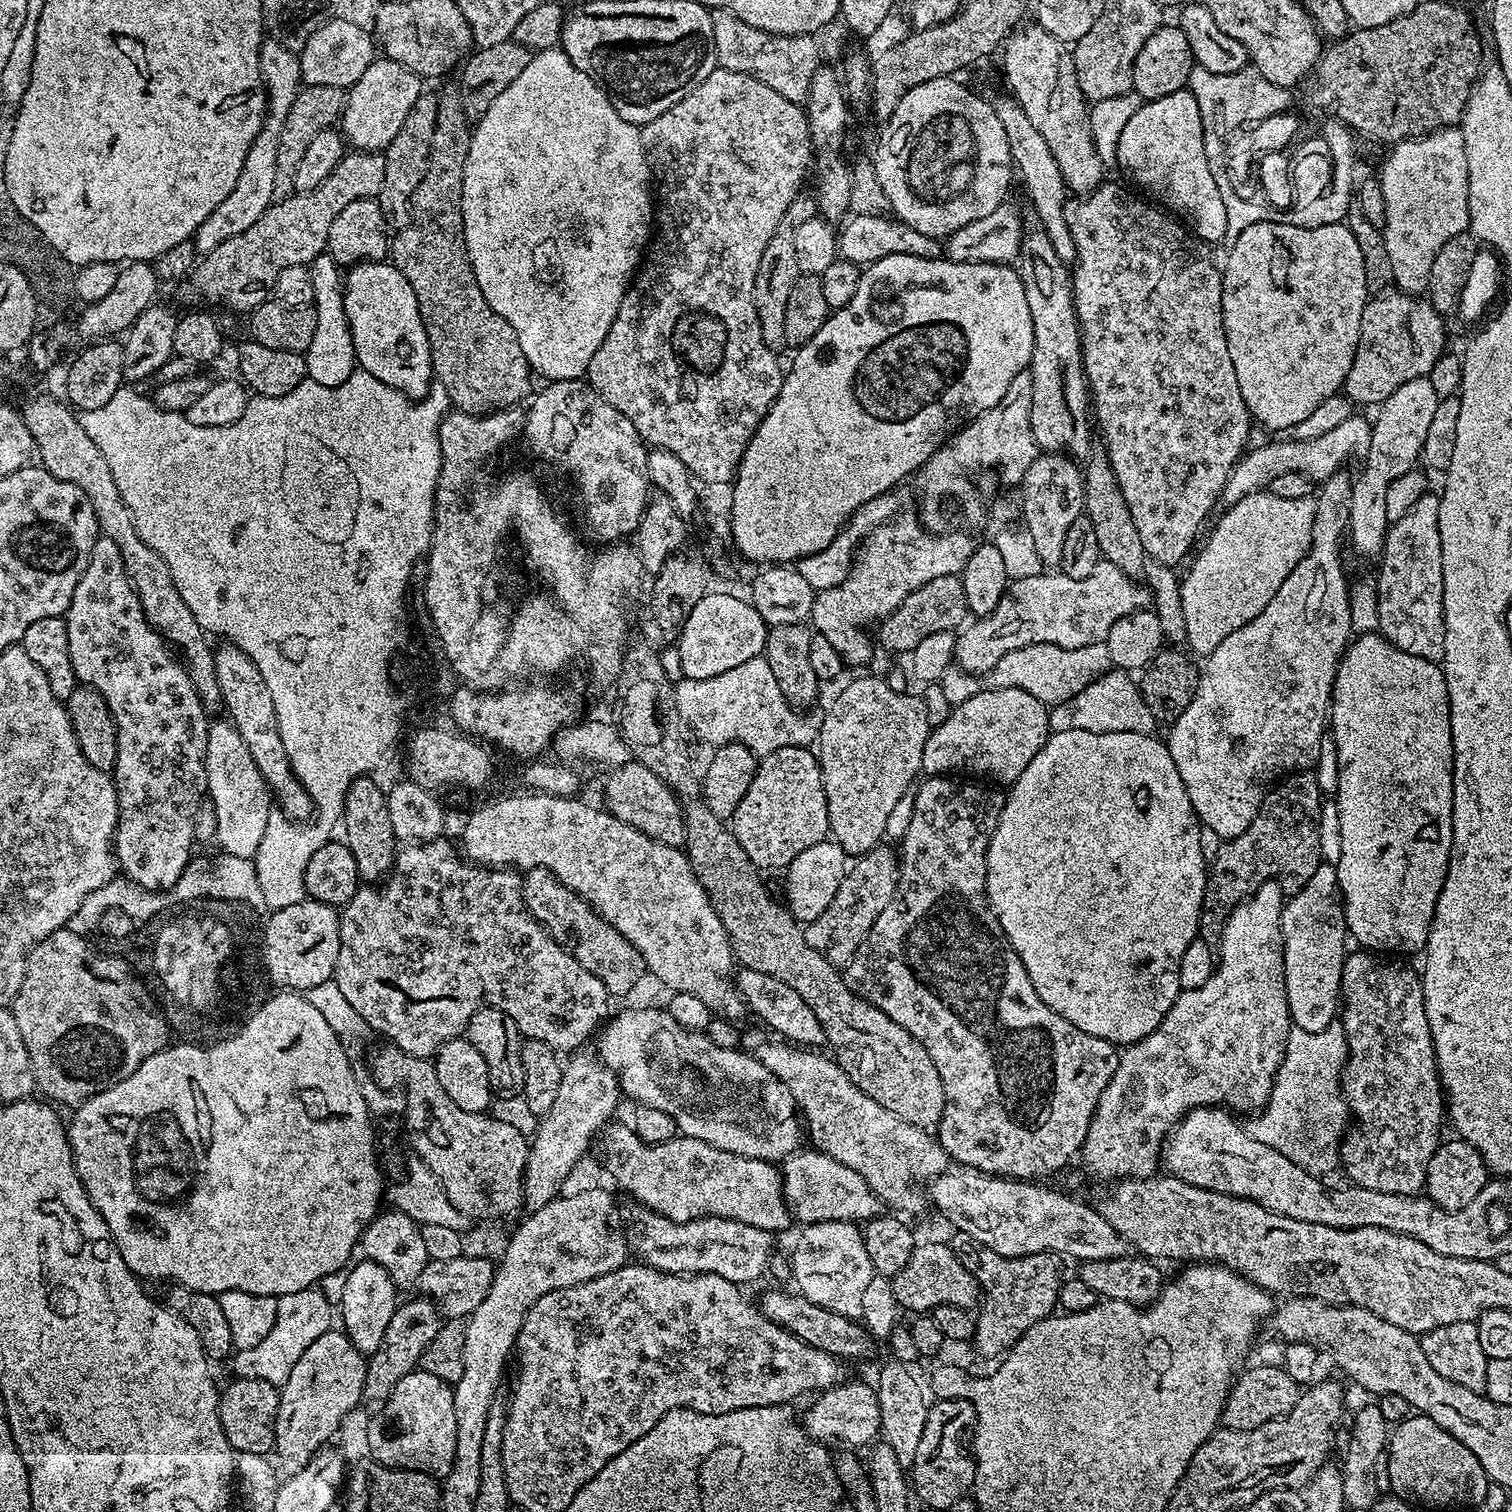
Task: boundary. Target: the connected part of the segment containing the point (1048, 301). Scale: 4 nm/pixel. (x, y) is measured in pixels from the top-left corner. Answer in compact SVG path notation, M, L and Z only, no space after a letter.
M1033 226L1025 231L1020 243L1018 271L1022 290L1026 290L1026 306L1030 306L1028 320L1034 322L1034 350L1030 354L1030 426L1037 449L1048 454L1087 457L1090 447L1090 393L1088 379L1084 376L1080 324L1076 321L1076 307L1072 301L1069 265L1054 254L1054 246L1050 246L1050 238L1043 228Z

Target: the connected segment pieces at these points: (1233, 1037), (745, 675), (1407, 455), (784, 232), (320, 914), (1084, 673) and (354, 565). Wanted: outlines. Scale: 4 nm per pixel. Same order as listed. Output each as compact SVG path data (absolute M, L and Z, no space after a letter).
M1276 882L1264 884L1237 908L1233 908L1227 913L1228 921L1225 922L1224 929L1220 932L1218 959L1215 961L1212 975L1206 978L1206 982L1201 988L1183 989L1180 995L1176 997L1174 1006L1170 1006L1166 1018L1162 1018L1159 1026L1150 1034L1146 1034L1146 1038L1127 1045L1120 1052L1120 1061L1114 1070L1114 1078L1110 1078L1106 1090L1102 1090L1096 1113L1092 1116L1092 1121L1090 1122L1090 1130L1084 1139L1082 1160L1084 1156L1084 1168L1090 1175L1097 1176L1100 1180L1108 1180L1107 1182L1116 1182L1121 1178L1157 1175L1158 1161L1162 1156L1162 1141L1172 1131L1173 1127L1179 1124L1194 1109L1205 1106L1227 1106L1237 1113L1252 1111L1252 1113L1255 1113L1257 1110L1263 1109L1264 1105L1267 1104L1276 1081L1276 1071L1280 1068L1280 1063L1284 1060L1284 1052L1288 1048L1288 1036L1293 1029L1290 1010L1287 1008L1286 986L1284 985L1284 939L1280 933L1280 915L1286 903L1286 892L1283 892L1278 885L1279 883Z
M763 655L750 658L748 662L735 666L724 674L718 674L717 677L706 678L704 681L677 679L675 686L678 710L682 714L684 723L694 733L695 739L697 736L698 739L712 744L711 746L741 744L748 747L757 757L763 758L774 750L782 750L786 746L808 748L817 743L821 721L817 717L815 720L814 717L808 716L812 714L805 714L789 706Z
M1428 377L1410 378L1403 386L1398 386L1390 398L1386 398L1375 409L1376 420L1371 421L1372 433L1370 434L1370 446L1362 457L1364 469L1352 481L1352 493L1350 494L1350 522L1347 535L1350 544L1357 548L1364 556L1379 557L1384 551L1384 539L1390 527L1388 511L1386 510L1386 490L1390 490L1390 482L1402 478L1402 474L1413 471L1421 463L1426 442L1426 430L1430 421L1434 418L1434 410L1438 410L1438 402L1442 399L1434 390L1434 386L1428 381Z
M801 194L790 202L786 214L778 230L774 230L774 238L766 246L762 254L762 262L758 262L758 274L754 274L754 310L758 314L758 326L762 330L762 342L770 346L770 350L777 354L788 348L786 342L786 302L790 298L790 286L798 282L802 275L798 266L797 248L794 243L794 234L798 226L810 222L810 218L818 215L816 197L812 194Z
M311 898L299 900L294 906L277 908L264 928L262 968L277 989L306 994L314 986L333 979L340 949L340 912L331 904Z
M1107 643L1091 644L1085 648L1059 648L1053 644L1031 644L1006 654L998 666L987 673L986 680L993 688L1017 688L1034 694L1044 704L1055 706L1074 698L1078 690L1086 690L1090 682L1105 676L1113 667Z
M357 370L350 374L350 378L346 378L346 382L342 382L333 388L330 386L318 386L318 382L306 379L298 386L294 386L294 390L290 390L290 394L282 394L281 396L253 395L246 406L246 414L242 414L242 418L238 418L236 424L194 426L194 422L187 420L183 412L167 413L166 410L160 410L152 398L147 395L144 397L142 393L135 392L132 388L135 387L121 386L114 394L114 398L110 398L110 402L106 402L106 406L98 406L98 410L80 412L79 417L82 422L82 430L86 430L86 434L90 434L90 439L94 442L94 446L98 446L98 450L102 450L102 458L106 458L106 463L110 466L110 474L114 474L114 482L118 485L118 494L122 494L122 502L126 502L126 506L134 518L134 526L138 526L138 534L146 542L146 546L150 546L150 550L157 552L165 560L166 566L170 566L170 575L174 578L174 586L178 586L178 594L182 594L182 598L185 600L186 606L190 606L194 618L198 618L198 626L202 626L204 631L213 637L224 636L220 638L223 638L229 644L241 648L252 659L254 666L258 666L262 678L266 678L266 686L270 686L270 698L274 698L274 710L276 711L278 730L282 734L282 746L286 746L286 754L292 763L292 772L300 779L300 785L310 794L315 814L342 812L342 801L350 790L352 783L360 776L369 775L368 764L372 764L372 752L374 750L382 750L382 748L378 748L380 744L382 746L391 746L392 748L396 746L392 741L392 734L388 732L390 724L392 724L392 718L390 718L388 710L384 708L384 704L380 702L380 686L376 684L376 636L384 634L384 626L390 624L392 640L397 642L400 635L397 620L401 617L398 581L402 575L403 568L408 564L408 560L421 548L421 542L432 535L435 522L433 491L437 477L435 463L441 462L435 439L436 420L444 416L449 409L450 401L446 390L439 382L433 383L432 387L427 389L425 396L428 397L415 404L410 398L411 395L386 386L386 382L378 382L378 378L374 378L374 374Z

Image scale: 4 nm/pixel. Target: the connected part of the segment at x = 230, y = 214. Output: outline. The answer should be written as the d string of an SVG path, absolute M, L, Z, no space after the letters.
M268 38L260 48L260 73L264 79L264 90L268 93L268 106L264 113L264 124L258 130L250 150L246 154L246 162L242 162L242 174L238 174L238 182L234 182L234 190L226 194L225 200L198 226L194 241L197 253L203 254L214 250L214 246L222 246L226 238L234 238L242 234L242 230L250 230L258 218L274 202L274 173L278 167L278 141L282 135L282 126L286 123L286 114L290 114L290 106L294 106L294 98L298 98L302 87L302 70L300 57L291 52L282 42Z

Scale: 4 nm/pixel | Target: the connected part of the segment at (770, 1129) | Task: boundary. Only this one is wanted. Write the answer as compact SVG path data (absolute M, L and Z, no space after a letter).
M663 1007L632 1008L629 1012L620 1012L616 1017L614 1016L615 1015L599 1029L598 1040L600 1036L600 1056L598 1056L598 1060L599 1063L605 1064L606 1067L614 1072L616 1077L620 1079L620 1091L627 1099L629 1096L630 1099L637 1100L635 1102L637 1105L654 1106L654 1110L662 1110L666 1114L670 1114L670 1118L674 1118L676 1131L679 1135L698 1138L718 1150L726 1150L730 1154L738 1154L746 1158L754 1158L755 1160L780 1162L791 1156L793 1152L801 1147L800 1136L802 1140L802 1120L798 1115L796 1103L792 1100L792 1095L790 1095L788 1088L783 1082L770 1070L766 1070L766 1066L762 1066L762 1062L756 1059L755 1055L748 1053L747 1056L746 1053L740 1052L741 1049L739 1047L727 1048L726 1046L718 1046L718 1042L714 1042L708 1037L707 1031L683 1028L681 1024L674 1022L674 1018Z

